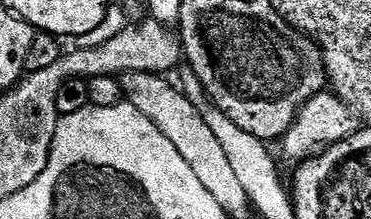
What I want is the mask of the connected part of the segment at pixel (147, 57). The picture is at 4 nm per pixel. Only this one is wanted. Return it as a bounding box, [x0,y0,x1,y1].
[67,18,182,76]

